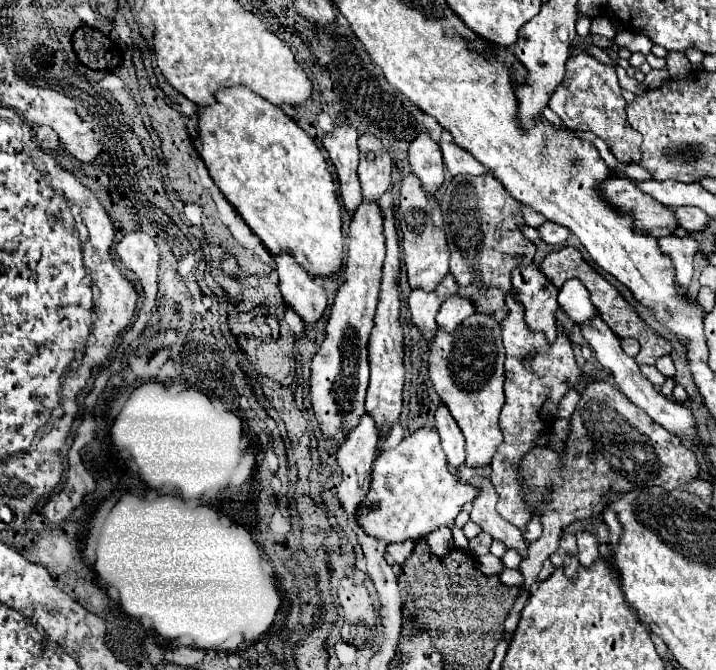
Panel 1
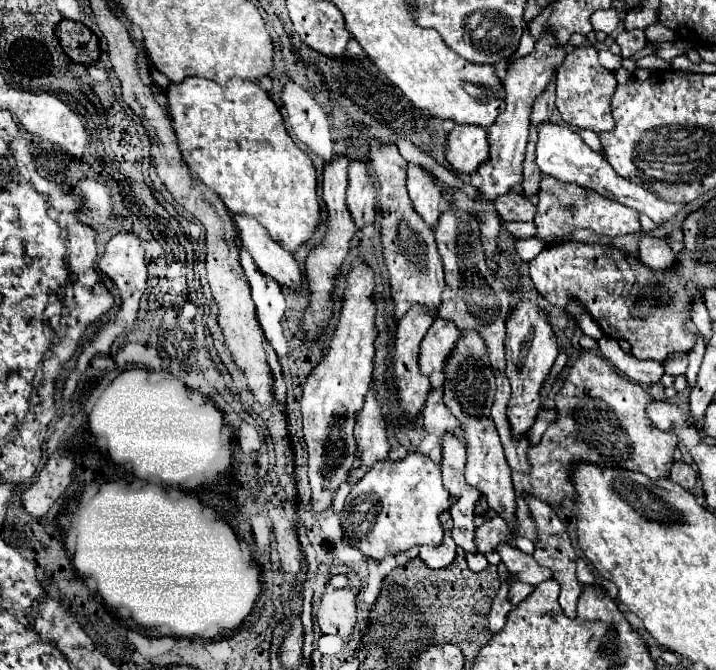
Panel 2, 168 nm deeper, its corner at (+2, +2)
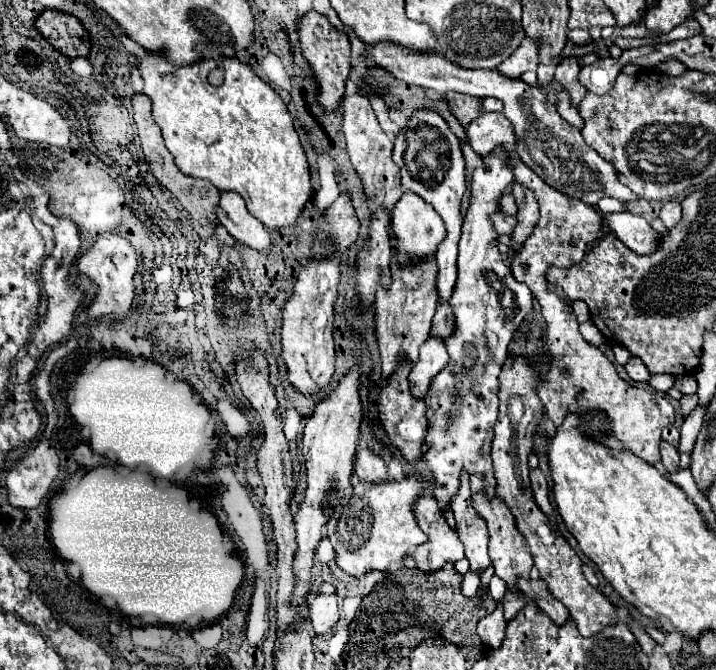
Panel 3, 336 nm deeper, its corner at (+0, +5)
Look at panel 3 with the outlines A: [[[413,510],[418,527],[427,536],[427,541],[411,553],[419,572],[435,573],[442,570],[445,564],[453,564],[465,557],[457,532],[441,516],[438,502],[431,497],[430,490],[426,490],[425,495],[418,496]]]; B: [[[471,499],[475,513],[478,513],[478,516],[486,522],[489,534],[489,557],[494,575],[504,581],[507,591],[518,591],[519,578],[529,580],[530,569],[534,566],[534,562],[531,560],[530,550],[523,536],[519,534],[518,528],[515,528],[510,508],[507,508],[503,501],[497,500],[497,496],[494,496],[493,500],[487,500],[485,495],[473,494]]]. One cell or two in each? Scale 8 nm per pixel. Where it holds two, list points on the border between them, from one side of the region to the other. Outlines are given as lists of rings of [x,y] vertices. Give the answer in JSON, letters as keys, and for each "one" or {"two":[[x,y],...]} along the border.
{"A":"one","B":"one"}

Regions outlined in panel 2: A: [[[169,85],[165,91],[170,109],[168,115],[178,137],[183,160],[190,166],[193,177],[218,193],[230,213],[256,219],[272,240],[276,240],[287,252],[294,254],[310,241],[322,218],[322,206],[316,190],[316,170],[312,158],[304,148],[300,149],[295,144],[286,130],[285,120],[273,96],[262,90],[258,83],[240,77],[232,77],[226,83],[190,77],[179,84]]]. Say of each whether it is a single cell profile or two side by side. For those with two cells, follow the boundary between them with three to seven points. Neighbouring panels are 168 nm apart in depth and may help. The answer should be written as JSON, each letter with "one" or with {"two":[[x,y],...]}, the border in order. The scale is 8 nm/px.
{"A":"one"}

